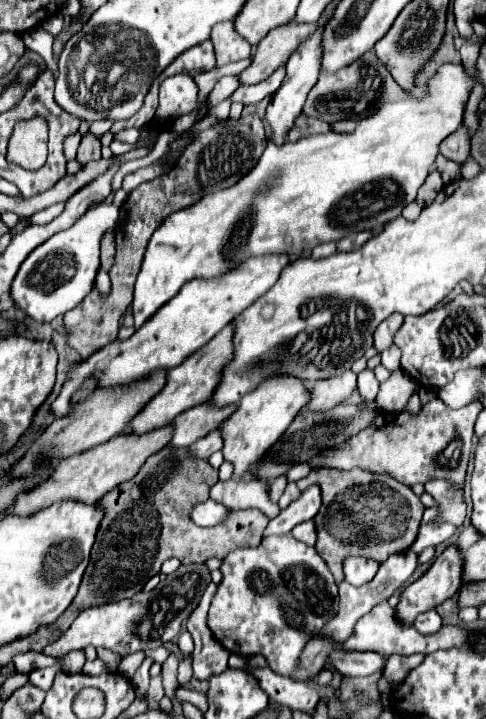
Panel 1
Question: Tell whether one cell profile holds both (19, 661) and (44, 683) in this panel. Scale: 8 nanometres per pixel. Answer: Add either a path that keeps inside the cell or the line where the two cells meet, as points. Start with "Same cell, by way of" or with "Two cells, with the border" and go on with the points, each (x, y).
Two cells, with the border (29, 674), (30, 672), (32, 672), (32, 670), (47, 668), (48, 666), (53, 665), (58, 665), (60, 668)

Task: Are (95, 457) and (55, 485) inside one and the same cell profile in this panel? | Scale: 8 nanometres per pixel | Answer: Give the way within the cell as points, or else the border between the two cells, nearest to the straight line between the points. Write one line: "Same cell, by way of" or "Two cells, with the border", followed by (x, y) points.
Same cell, by way of (78, 480)

